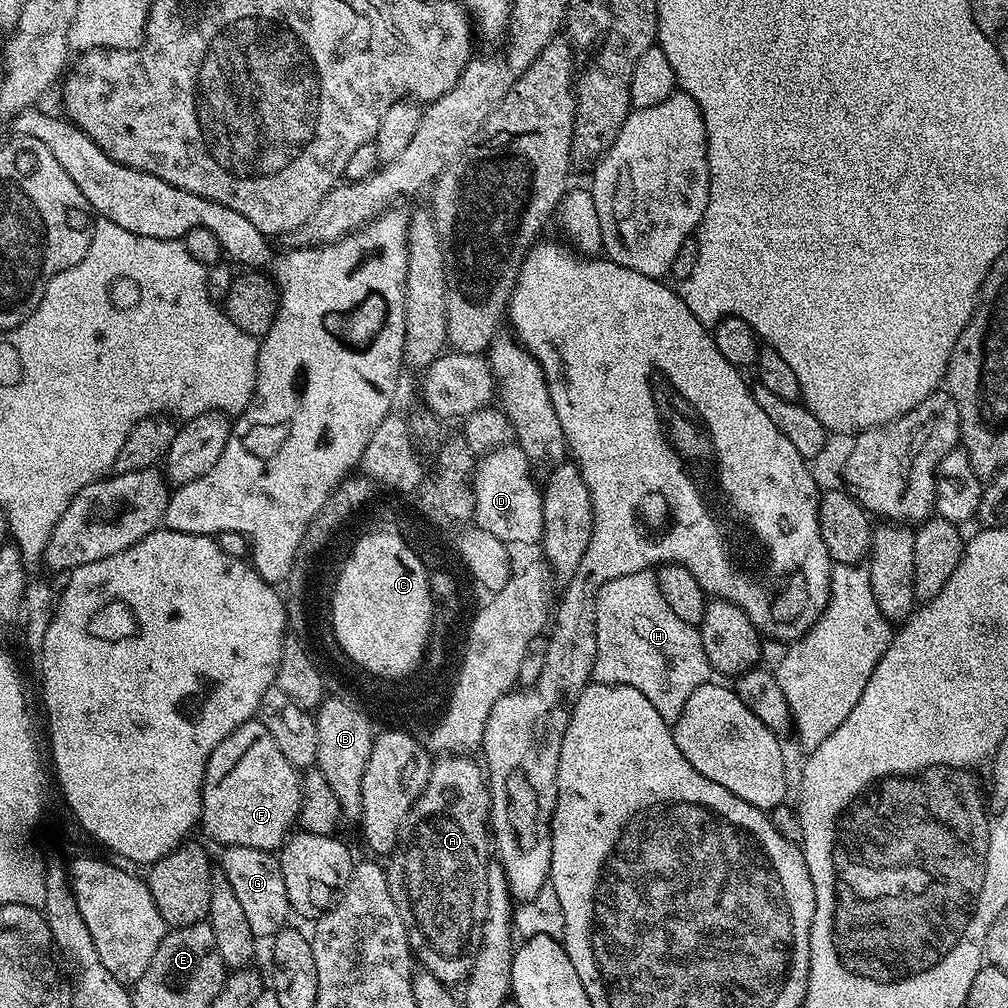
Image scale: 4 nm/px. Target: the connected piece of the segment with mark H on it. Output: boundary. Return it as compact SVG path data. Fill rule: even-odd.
M655 571L626 574L622 578L608 580L596 596L594 627L598 638L598 654L594 658L592 680L598 684L630 686L646 694L646 698L650 698L650 706L654 706L664 720L676 721L690 694L694 694L698 686L709 683L710 669L706 650L702 650L700 629L697 625L682 622L682 618L670 610L666 598L662 598L662 590L658 590Z

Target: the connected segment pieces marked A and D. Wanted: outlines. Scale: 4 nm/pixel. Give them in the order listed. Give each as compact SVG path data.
M444 754L433 763L432 773L423 794L412 803L408 817L404 819L404 827L400 829L400 839L396 841L396 851L392 853L386 864L390 894L394 898L394 906L398 906L398 914L402 914L402 922L406 926L408 941L415 959L422 963L423 971L434 974L442 983L449 986L460 986L465 983L474 966L476 951L480 948L482 926L486 918L486 874L490 863L490 825L488 823L488 785L481 765L472 761L468 754Z
M513 442L485 452L476 461L476 471L472 474L474 490L475 527L485 528L494 538L503 544L532 544L544 534L544 518L542 516L542 488L532 481L530 465L520 445Z

